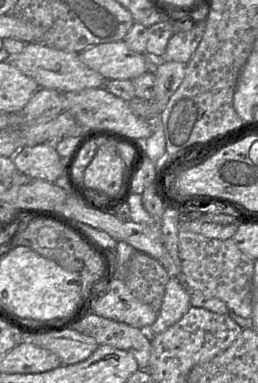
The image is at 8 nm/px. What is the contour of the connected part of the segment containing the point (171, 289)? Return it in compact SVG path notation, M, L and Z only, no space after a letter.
M170 278L157 318L147 333L154 336L179 321L191 307L190 298L191 292L183 282L177 278Z

